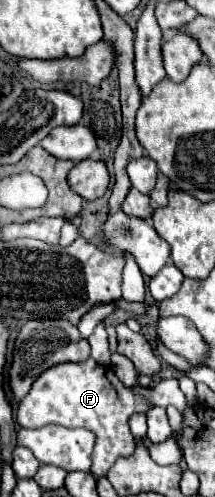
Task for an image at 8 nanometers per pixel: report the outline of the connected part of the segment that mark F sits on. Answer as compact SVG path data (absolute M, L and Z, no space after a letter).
M93 359L83 363L55 365L39 375L31 391L19 403L17 423L21 427L37 429L45 425L61 427L85 427L97 435L92 453L90 471L95 477L105 477L117 457L129 457L135 451L135 439L129 431L127 419L133 413L145 413L151 405L141 397L135 397L113 371L111 366L101 367Z

